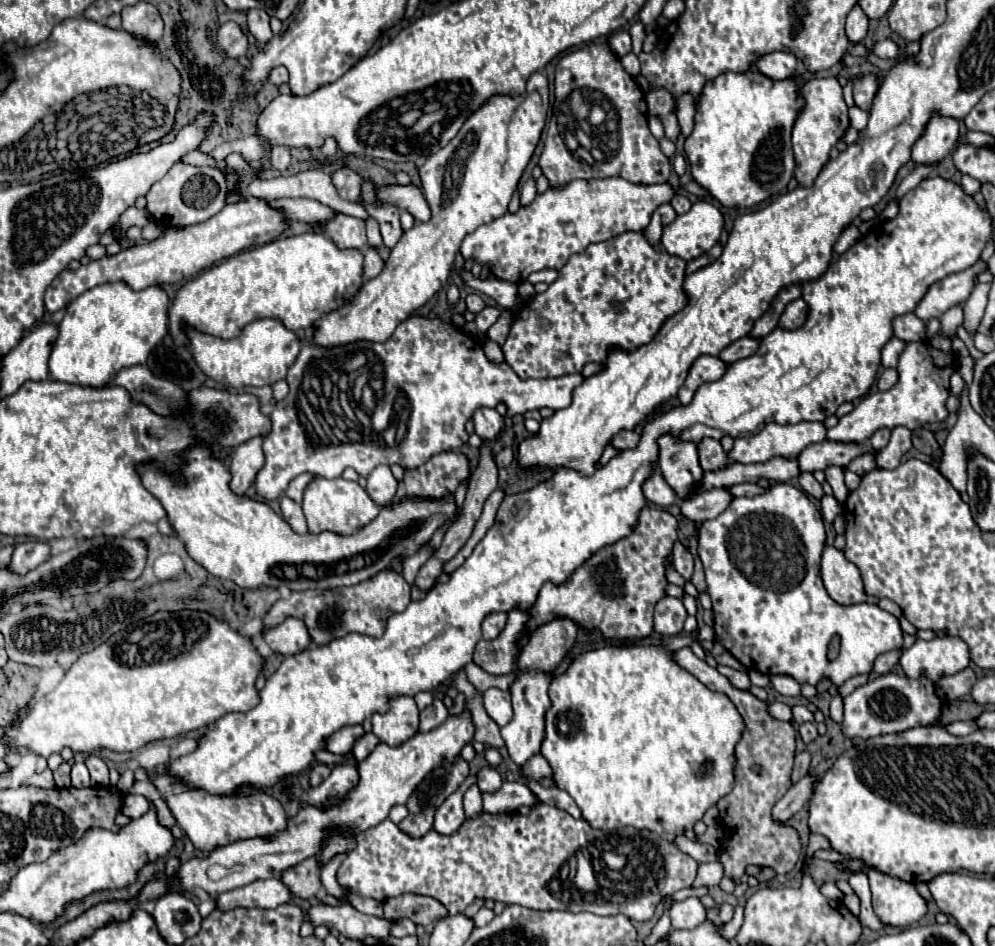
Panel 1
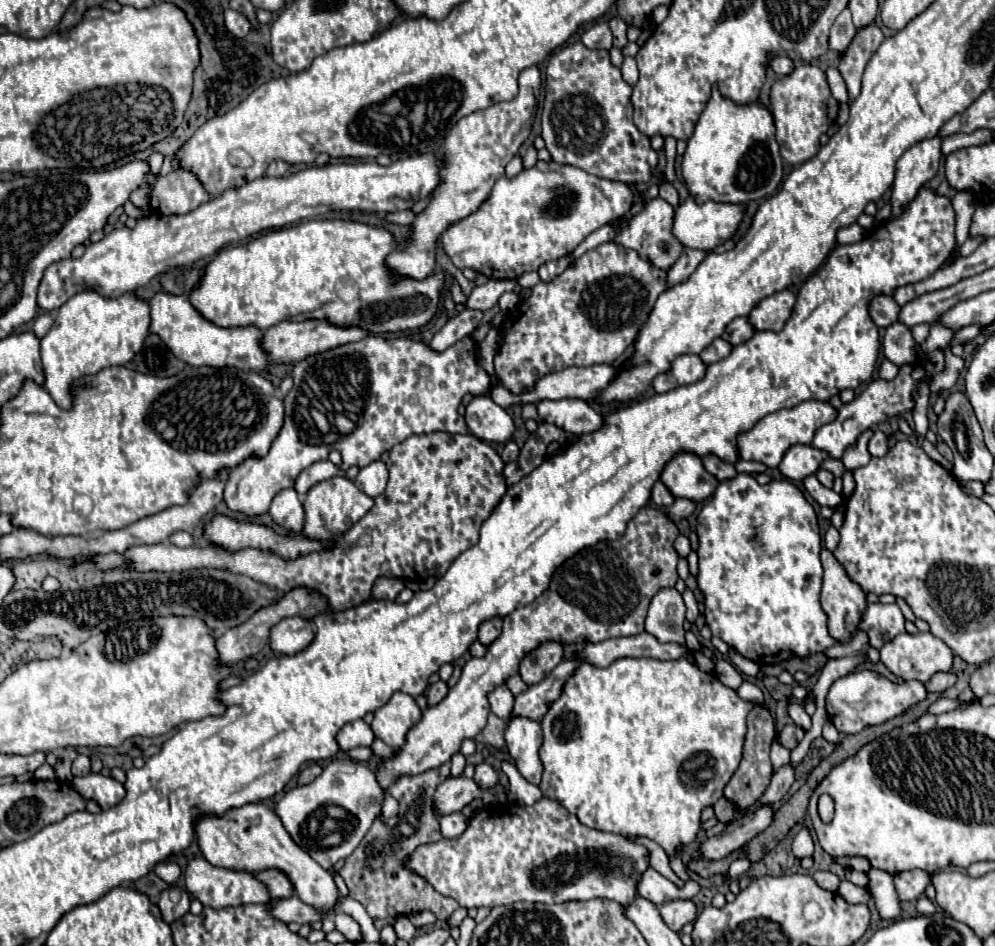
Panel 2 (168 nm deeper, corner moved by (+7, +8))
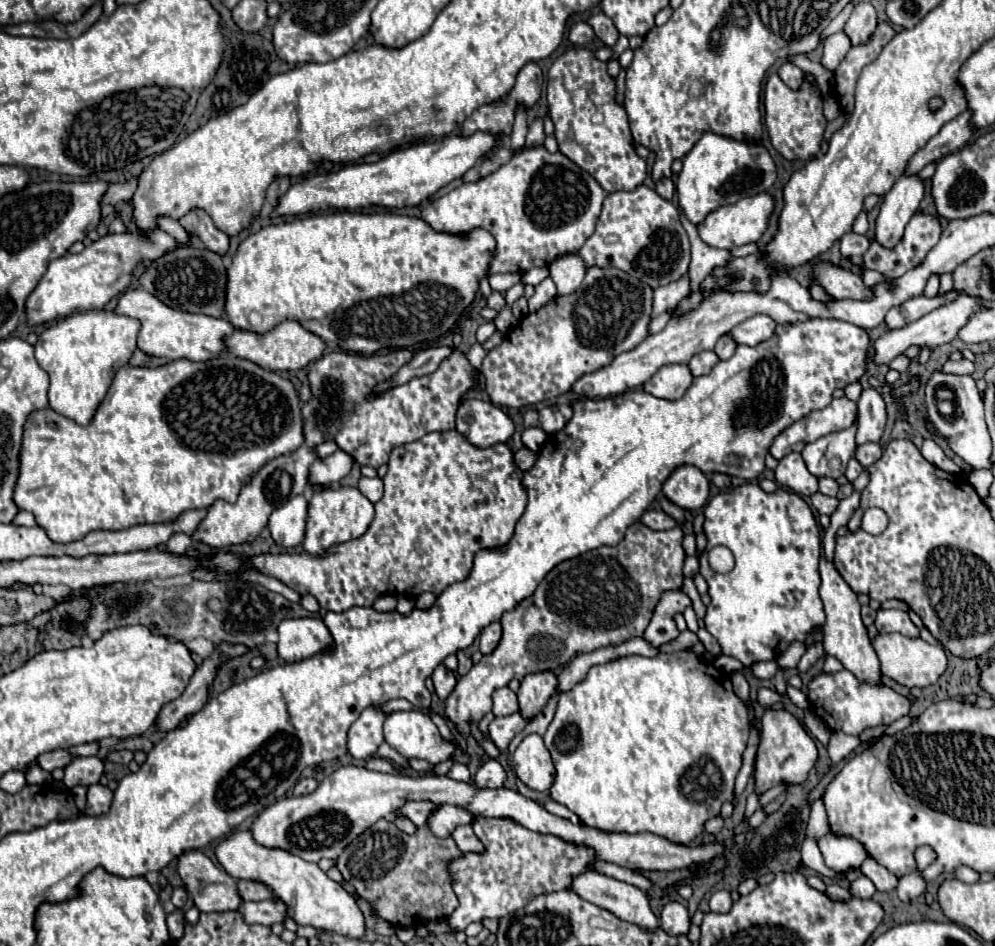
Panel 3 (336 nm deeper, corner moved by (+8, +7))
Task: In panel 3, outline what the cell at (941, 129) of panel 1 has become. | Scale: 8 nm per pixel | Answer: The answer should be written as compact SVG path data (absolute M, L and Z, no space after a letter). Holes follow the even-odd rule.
M917 173L899 177L879 207L875 241L879 241L883 247L893 247L903 237L903 229L917 211L923 195L925 183Z

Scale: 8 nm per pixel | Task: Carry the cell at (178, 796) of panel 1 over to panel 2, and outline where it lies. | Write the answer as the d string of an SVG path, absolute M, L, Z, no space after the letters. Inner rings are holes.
M248 804L240 810L228 810L224 818L204 816L196 822L196 836L204 858L220 868L232 868L242 872L262 872L262 870L280 870L288 876L294 886L294 894L308 906L332 914L340 892L328 870L324 870L318 862L314 862L292 838L284 826L280 826L280 818L276 818L274 810L264 804Z

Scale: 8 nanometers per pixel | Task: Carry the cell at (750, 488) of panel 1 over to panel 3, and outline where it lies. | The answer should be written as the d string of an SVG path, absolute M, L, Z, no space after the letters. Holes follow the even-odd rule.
M695 465L677 467L663 483L663 495L683 509L701 509L709 499L709 479Z

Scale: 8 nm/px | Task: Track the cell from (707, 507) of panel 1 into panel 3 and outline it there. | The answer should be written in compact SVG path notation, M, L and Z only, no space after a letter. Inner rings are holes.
M645 511L641 515L641 523L645 523L649 529L653 531L663 531L663 529L673 529L677 523L671 515L667 515L665 511Z

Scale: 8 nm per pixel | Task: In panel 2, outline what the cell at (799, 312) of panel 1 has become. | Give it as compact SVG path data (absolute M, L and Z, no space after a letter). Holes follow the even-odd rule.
M790 290L776 292L752 308L752 312L748 314L748 322L758 332L760 330L780 332L792 314L794 302L796 302L796 296Z

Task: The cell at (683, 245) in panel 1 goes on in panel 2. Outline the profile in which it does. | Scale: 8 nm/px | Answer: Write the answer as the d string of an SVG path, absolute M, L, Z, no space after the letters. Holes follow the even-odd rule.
M688 196L688 200L676 208L676 218L674 218L674 234L676 238L680 238L680 242L686 248L696 248L696 250L704 250L704 252L712 252L718 244L724 244L726 240L730 240L736 230L740 228L740 222L744 218L746 206L744 204L720 204L720 202L704 202L704 204L696 204L692 196Z

